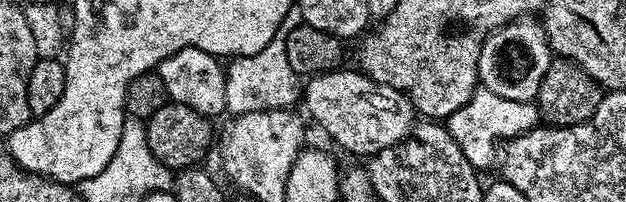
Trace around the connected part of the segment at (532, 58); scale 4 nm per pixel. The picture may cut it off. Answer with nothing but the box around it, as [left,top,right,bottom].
[478,18,554,102]

